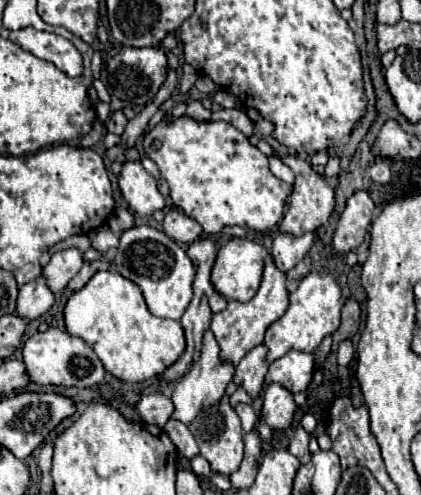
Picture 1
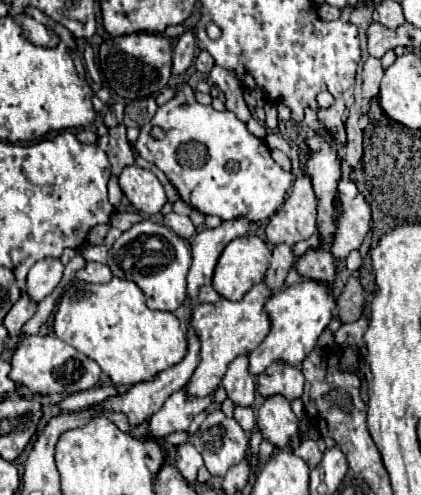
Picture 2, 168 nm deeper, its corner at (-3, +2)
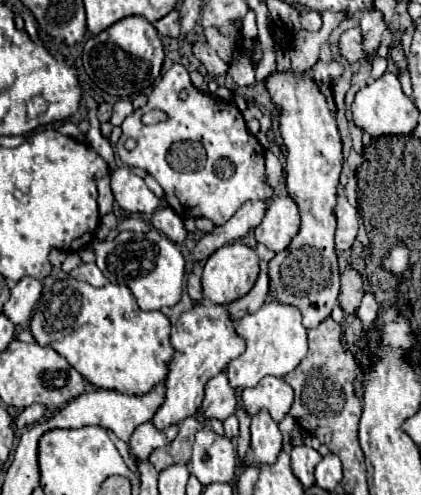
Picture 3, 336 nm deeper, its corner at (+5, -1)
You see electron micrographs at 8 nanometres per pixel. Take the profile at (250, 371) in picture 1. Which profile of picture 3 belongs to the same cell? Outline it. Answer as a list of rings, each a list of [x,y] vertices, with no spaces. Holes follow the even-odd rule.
[[[220,372],[206,384],[206,396],[202,402],[202,412],[206,418],[226,420],[230,414],[236,412],[238,400],[236,390],[230,386],[226,372]]]

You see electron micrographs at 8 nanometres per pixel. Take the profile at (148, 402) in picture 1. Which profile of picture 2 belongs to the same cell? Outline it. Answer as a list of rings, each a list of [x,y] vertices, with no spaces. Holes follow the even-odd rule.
[[[94,387],[94,389],[88,389],[88,391],[80,391],[80,393],[74,393],[74,395],[68,395],[64,397],[58,407],[62,411],[78,411],[78,409],[84,409],[84,407],[90,407],[90,405],[96,405],[112,395],[116,395],[118,389],[116,387]]]

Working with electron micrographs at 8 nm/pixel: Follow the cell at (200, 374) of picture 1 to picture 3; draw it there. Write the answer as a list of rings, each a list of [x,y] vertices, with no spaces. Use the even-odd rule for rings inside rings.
[[[152,422],[140,424],[130,438],[130,454],[142,462],[148,460],[148,454],[160,446],[168,446],[178,434],[178,424],[172,424],[166,430],[158,430]]]

